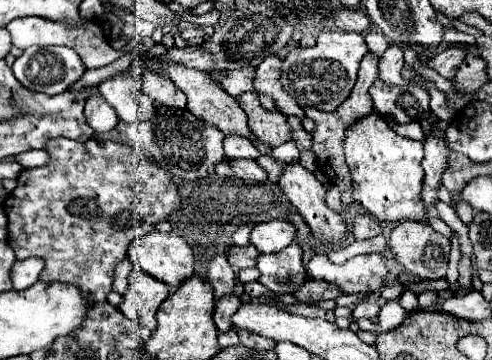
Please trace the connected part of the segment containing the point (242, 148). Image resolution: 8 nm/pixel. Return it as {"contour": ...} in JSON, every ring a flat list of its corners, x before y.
{"contour":[[228,134,224,138,224,150,226,150,226,160,240,160,240,158,260,158,258,150,254,148,254,144,248,138,238,138,234,134]]}

